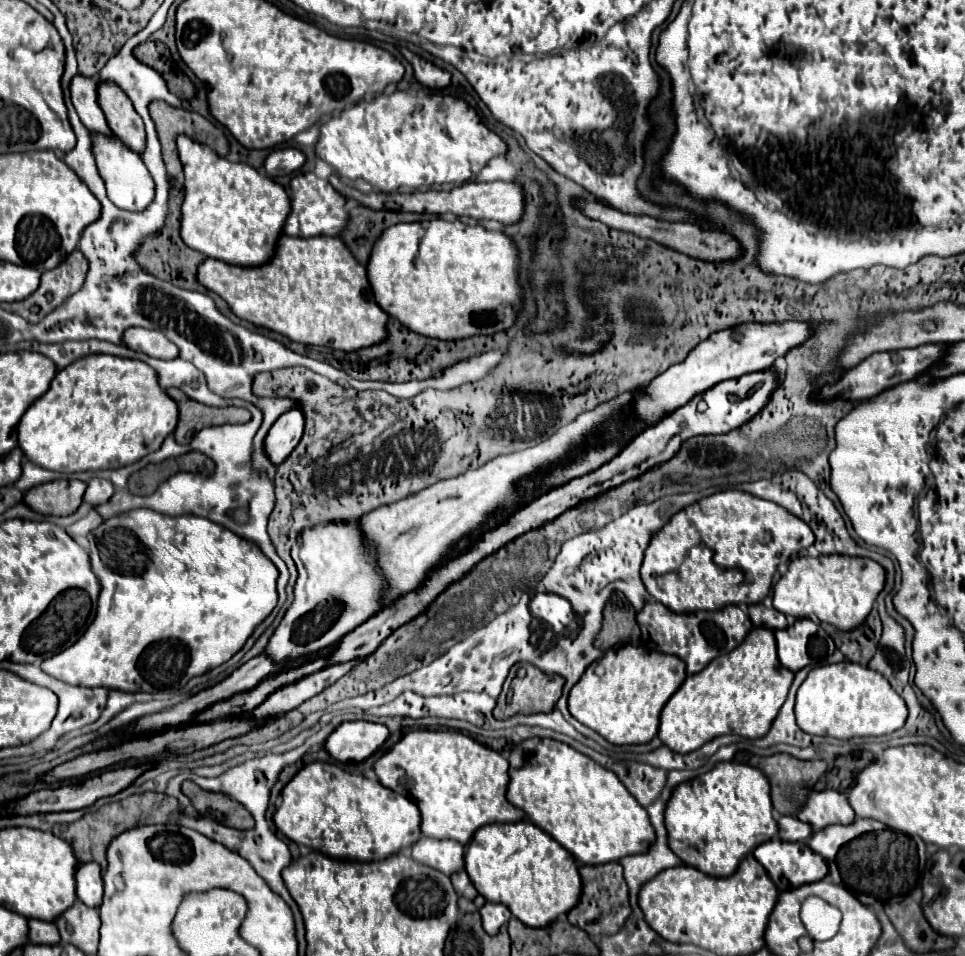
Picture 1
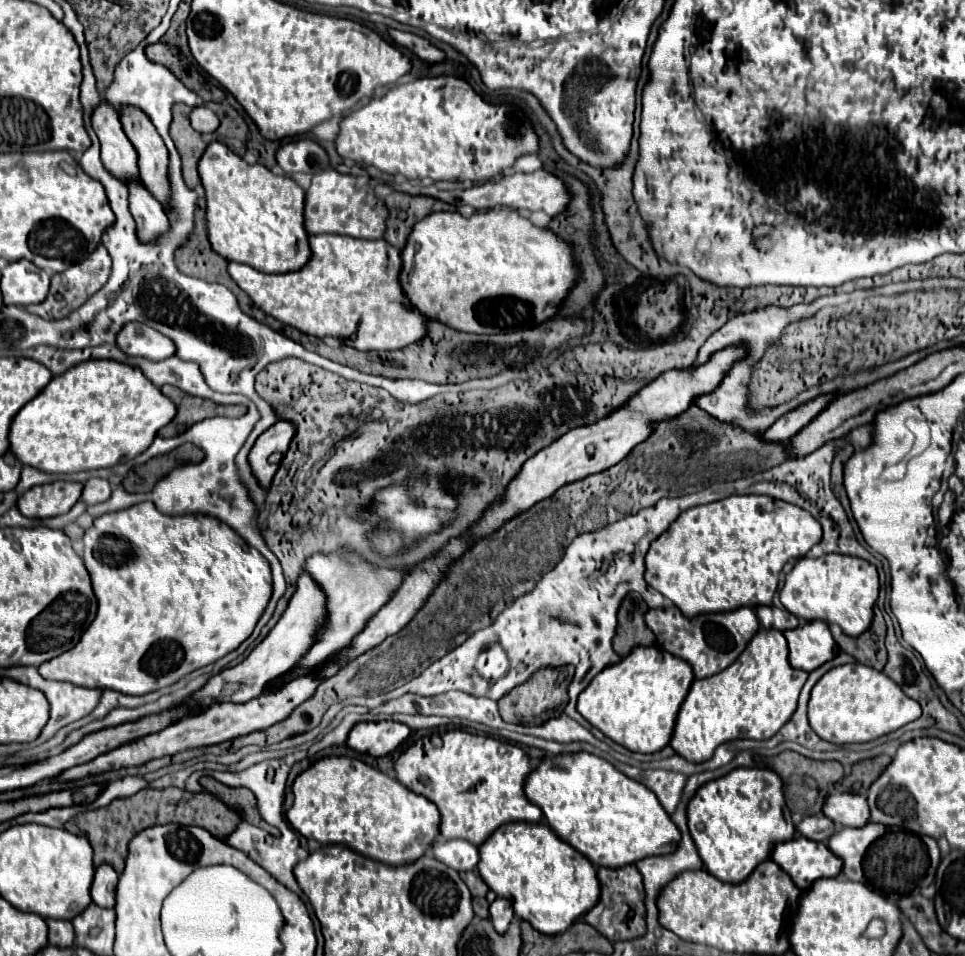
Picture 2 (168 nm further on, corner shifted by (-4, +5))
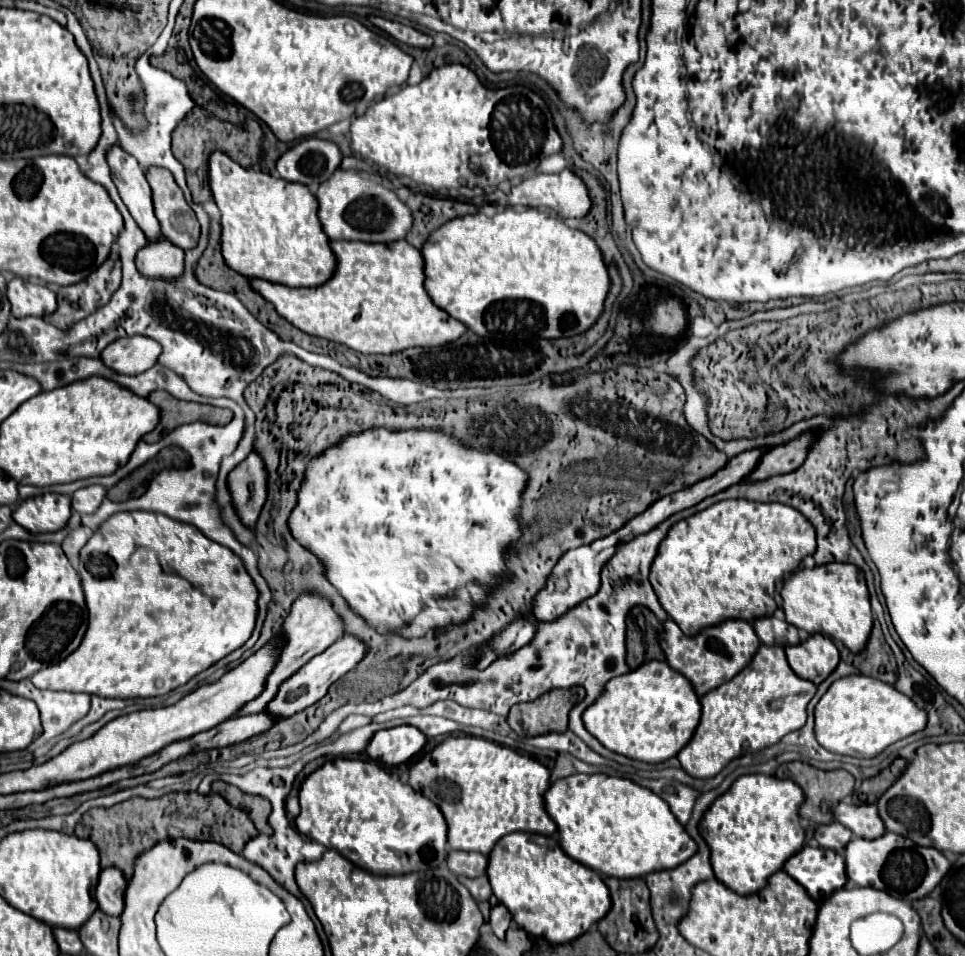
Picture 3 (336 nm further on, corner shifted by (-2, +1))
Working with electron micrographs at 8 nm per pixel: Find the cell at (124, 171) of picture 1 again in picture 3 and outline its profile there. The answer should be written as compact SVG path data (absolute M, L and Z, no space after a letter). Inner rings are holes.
M162 235L160 239L138 249L136 267L148 277L178 277L184 267L184 251Z

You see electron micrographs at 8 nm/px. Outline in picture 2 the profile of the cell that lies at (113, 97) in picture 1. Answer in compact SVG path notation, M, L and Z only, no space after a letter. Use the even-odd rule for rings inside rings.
M124 107L122 109L122 127L130 139L130 143L138 151L138 167L140 167L140 179L144 187L150 191L154 199L168 211L170 203L170 185L168 185L168 151L150 123L150 119L138 111L136 107Z

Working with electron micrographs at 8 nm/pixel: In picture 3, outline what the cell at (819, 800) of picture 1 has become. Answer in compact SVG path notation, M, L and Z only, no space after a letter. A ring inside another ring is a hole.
M840 801L834 807L834 819L846 825L856 837L874 839L886 831L884 823L878 819L876 807L870 807L870 805L852 805L852 803Z

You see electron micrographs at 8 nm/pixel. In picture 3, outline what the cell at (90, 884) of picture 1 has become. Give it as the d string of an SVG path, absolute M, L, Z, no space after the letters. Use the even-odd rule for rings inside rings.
M108 867L100 873L98 887L96 887L96 901L98 907L106 915L120 915L124 909L124 889L126 879L116 867Z

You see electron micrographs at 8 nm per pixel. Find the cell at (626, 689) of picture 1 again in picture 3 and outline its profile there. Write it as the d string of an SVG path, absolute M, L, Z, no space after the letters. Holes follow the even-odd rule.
M648 661L638 669L610 679L600 697L582 713L584 727L606 747L622 753L630 759L644 763L662 763L674 757L692 737L700 719L700 701L692 683L678 671L674 671L666 661Z

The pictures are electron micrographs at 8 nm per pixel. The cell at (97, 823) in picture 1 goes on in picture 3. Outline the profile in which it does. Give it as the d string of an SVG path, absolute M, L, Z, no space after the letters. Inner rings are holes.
M168 793L158 799L134 797L118 803L110 809L90 809L84 813L82 823L90 829L90 841L100 851L100 867L118 867L126 879L130 879L134 869L134 859L154 847L158 841L168 837L188 837L198 841L214 841L228 847L234 853L242 853L244 845L258 835L254 823L248 819L246 811L228 805L220 795L208 793Z

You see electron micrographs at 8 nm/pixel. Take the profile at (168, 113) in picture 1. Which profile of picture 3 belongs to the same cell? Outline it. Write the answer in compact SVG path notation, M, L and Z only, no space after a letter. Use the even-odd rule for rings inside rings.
M194 107L174 129L172 133L172 153L174 157L184 165L186 171L186 183L192 191L192 199L194 203L204 203L208 199L212 199L210 187L208 187L208 157L212 151L224 151L226 155L230 155L234 161L238 161L242 167L252 167L258 165L260 157L260 137L262 137L262 129L258 125L258 121L254 119L246 119L246 123L240 125L232 125L228 121L220 121L216 115L204 111L202 107Z

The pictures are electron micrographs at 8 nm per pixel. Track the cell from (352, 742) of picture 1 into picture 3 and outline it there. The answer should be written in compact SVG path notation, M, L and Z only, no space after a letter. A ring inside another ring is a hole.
M400 725L374 733L366 745L366 753L382 765L398 765L414 757L426 743L426 737L410 725Z

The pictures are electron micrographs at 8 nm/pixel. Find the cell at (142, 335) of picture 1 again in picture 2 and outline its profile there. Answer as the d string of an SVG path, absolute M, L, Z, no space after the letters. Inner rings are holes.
M138 321L122 327L116 337L116 345L130 357L144 357L152 361L172 357L176 349L166 335L160 335L156 329Z

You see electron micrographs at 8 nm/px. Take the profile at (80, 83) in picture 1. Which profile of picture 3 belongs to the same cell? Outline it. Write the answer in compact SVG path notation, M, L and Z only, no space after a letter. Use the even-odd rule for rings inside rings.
M114 143L108 149L106 161L112 173L112 181L118 187L118 193L124 205L128 207L130 215L140 225L140 229L146 233L148 241L158 239L162 233L160 233L158 219L154 217L150 185L144 177L140 163L130 153L126 153L118 143Z

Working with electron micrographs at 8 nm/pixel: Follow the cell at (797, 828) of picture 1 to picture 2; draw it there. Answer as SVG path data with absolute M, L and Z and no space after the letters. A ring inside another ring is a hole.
M820 815L820 817L806 817L802 823L796 825L796 831L812 841L824 841L828 843L828 837L832 837L832 833L836 833L836 825Z

